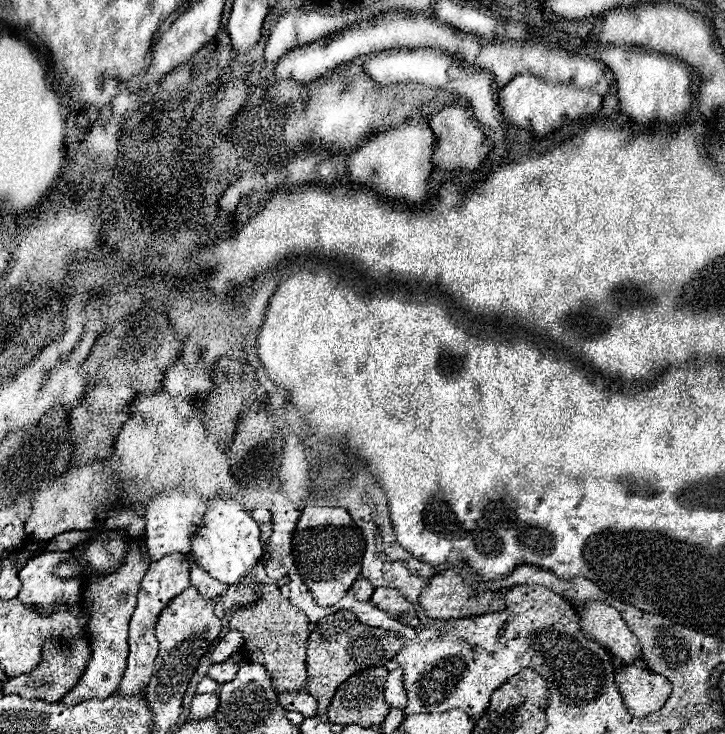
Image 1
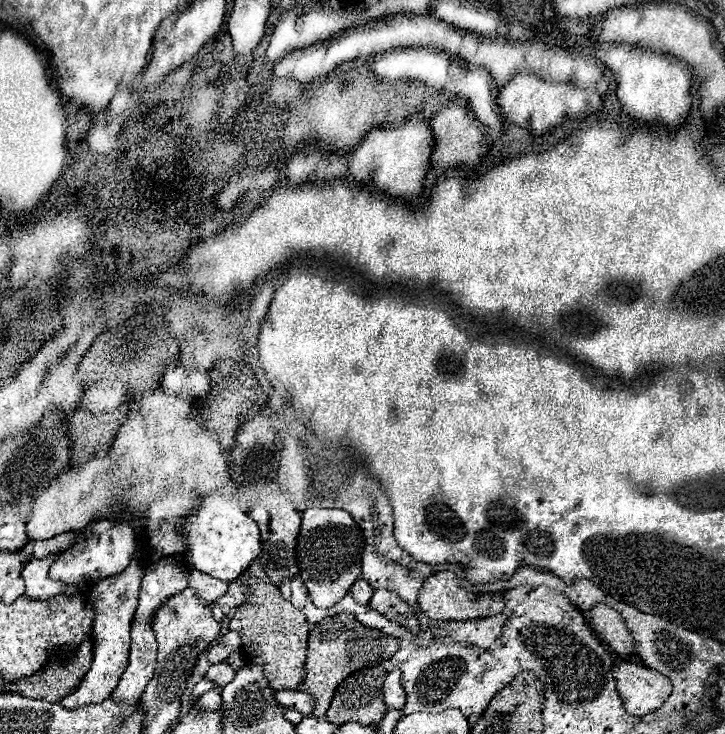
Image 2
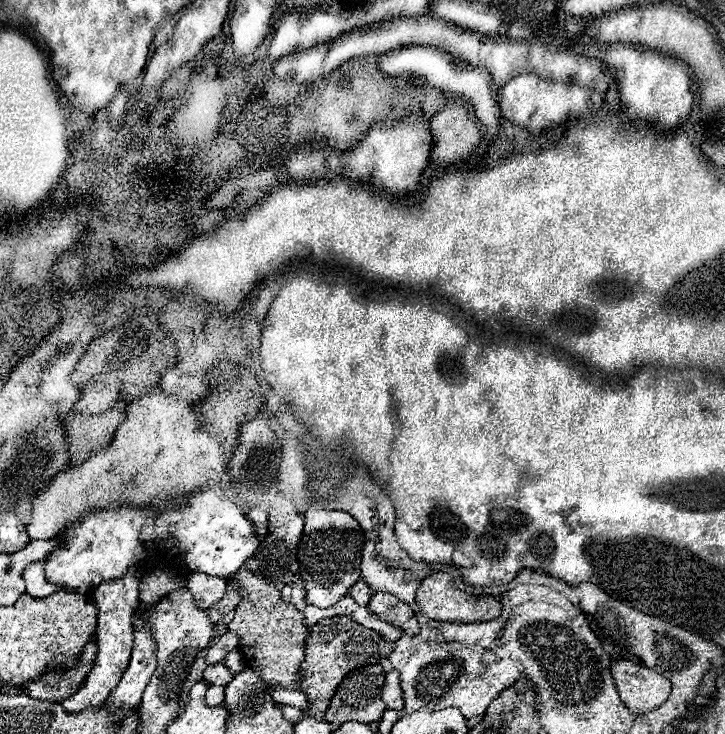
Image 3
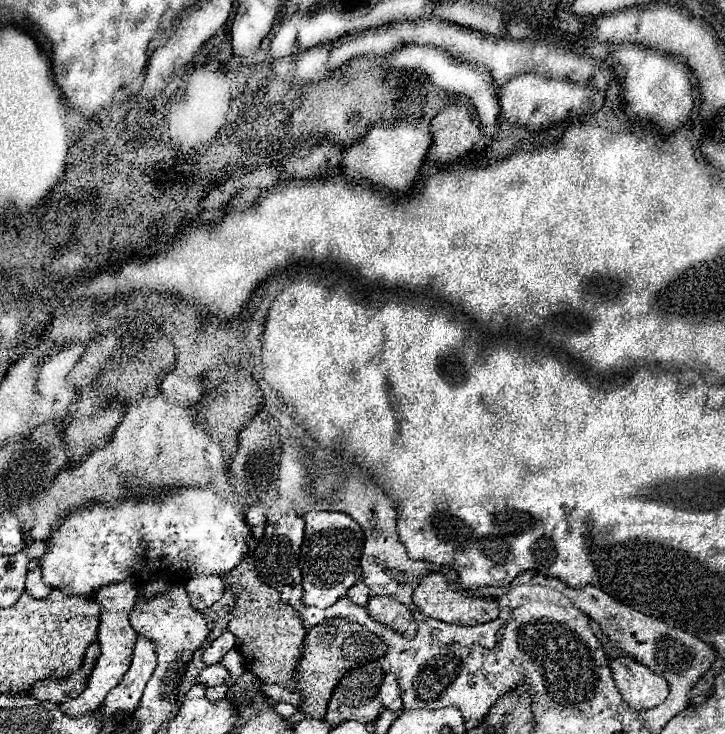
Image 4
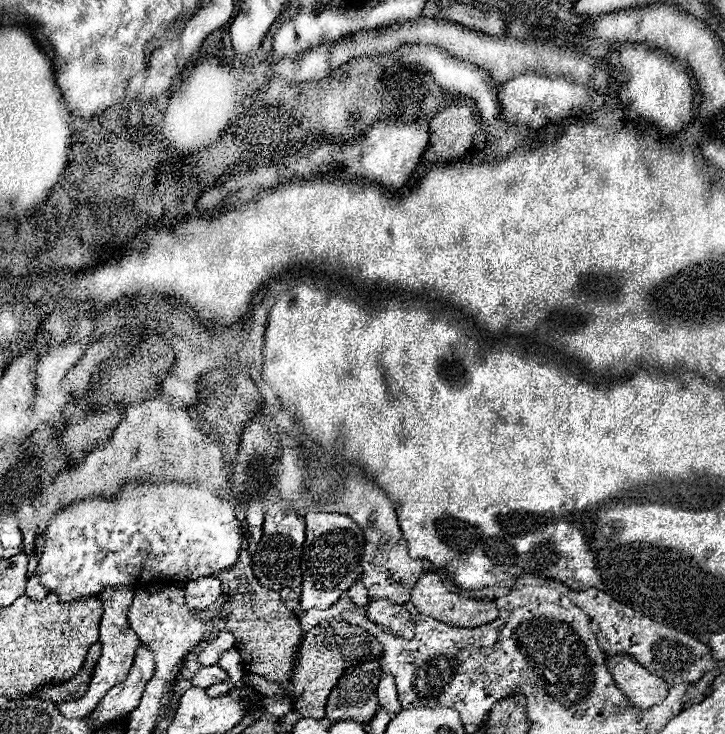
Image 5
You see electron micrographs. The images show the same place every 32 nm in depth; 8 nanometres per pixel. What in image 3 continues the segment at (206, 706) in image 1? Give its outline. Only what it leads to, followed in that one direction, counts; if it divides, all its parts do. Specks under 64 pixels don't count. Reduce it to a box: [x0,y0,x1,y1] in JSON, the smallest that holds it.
[204,686,224,708]

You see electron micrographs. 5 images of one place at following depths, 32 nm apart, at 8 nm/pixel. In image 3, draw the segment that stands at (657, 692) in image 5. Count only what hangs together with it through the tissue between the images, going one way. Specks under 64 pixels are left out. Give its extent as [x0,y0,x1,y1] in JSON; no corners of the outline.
[612,660,672,714]

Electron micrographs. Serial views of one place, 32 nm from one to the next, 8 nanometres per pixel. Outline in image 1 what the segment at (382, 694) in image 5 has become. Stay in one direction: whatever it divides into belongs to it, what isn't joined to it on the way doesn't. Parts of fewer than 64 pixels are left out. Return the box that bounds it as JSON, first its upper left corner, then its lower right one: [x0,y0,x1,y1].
[384,668,406,708]

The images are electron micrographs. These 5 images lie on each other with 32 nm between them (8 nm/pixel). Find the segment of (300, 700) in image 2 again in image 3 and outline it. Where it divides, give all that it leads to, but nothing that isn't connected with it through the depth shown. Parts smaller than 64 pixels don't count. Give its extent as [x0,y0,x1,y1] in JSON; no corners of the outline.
[270,688,310,714]

